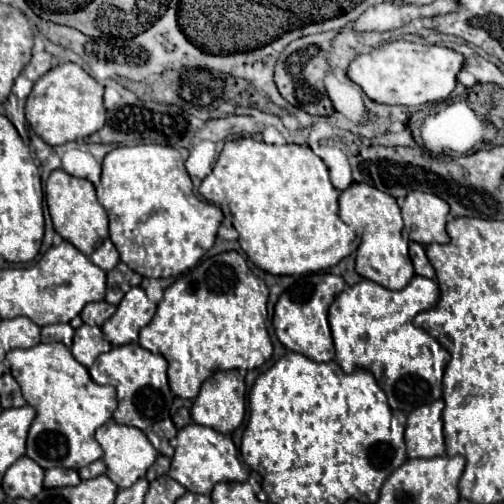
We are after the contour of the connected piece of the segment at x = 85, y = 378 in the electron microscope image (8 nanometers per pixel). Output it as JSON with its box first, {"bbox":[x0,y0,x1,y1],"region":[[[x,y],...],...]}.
{"bbox":[6,343,116,469],"region":[[[40,343],[30,349],[10,349],[6,353],[6,359],[10,361],[12,375],[20,383],[22,395],[36,409],[36,419],[30,425],[28,431],[28,445],[26,455],[34,459],[42,469],[50,467],[64,467],[64,469],[80,469],[90,465],[92,461],[102,457],[102,449],[98,441],[94,439],[94,431],[112,419],[112,413],[116,409],[116,389],[112,385],[98,385],[92,381],[88,369],[80,365],[70,349],[60,343]]]}

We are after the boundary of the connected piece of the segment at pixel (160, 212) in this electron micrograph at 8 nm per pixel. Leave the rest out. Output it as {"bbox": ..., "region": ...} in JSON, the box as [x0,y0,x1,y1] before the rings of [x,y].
{"bbox":[102,143,222,279],"region":[[[152,143],[152,145],[134,145],[134,147],[116,147],[116,149],[112,149],[112,151],[104,157],[104,161],[102,161],[102,187],[104,187],[102,207],[106,209],[106,213],[108,213],[108,217],[110,217],[110,241],[116,245],[116,249],[118,249],[118,253],[120,253],[120,259],[122,259],[132,271],[140,273],[142,277],[160,279],[160,277],[180,275],[180,273],[184,273],[186,269],[194,267],[194,265],[200,261],[200,257],[202,257],[202,255],[214,245],[214,241],[216,241],[216,231],[218,231],[218,227],[220,227],[220,223],[222,223],[222,211],[220,211],[216,205],[206,203],[206,201],[200,201],[200,199],[194,197],[194,193],[192,193],[192,179],[190,179],[186,167],[184,167],[182,155],[180,155],[178,149],[174,149],[174,147]]]}

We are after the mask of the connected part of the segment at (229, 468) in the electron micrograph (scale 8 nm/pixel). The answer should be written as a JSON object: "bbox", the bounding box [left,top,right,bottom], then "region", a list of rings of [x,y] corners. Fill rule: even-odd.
{"bbox":[168,423,248,495],"region":[[[190,423],[178,431],[176,441],[178,441],[178,445],[176,445],[176,453],[172,457],[172,467],[170,467],[168,475],[172,479],[176,479],[178,483],[182,483],[190,493],[210,495],[214,485],[220,481],[226,481],[226,483],[240,481],[242,483],[248,479],[248,471],[242,467],[242,463],[238,459],[238,451],[228,435],[218,433],[204,425]]]}

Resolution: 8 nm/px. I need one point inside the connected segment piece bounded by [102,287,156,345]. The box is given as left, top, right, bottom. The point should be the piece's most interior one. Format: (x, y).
(135, 310)

